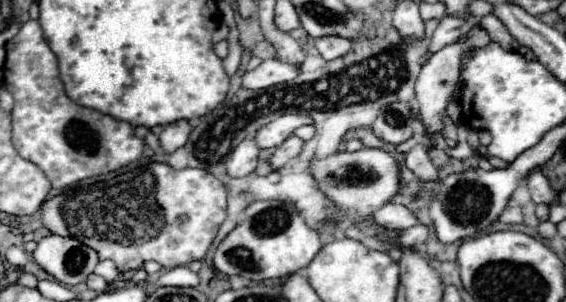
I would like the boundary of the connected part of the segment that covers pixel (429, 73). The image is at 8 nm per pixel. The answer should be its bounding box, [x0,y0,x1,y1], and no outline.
[416,27,490,133]

